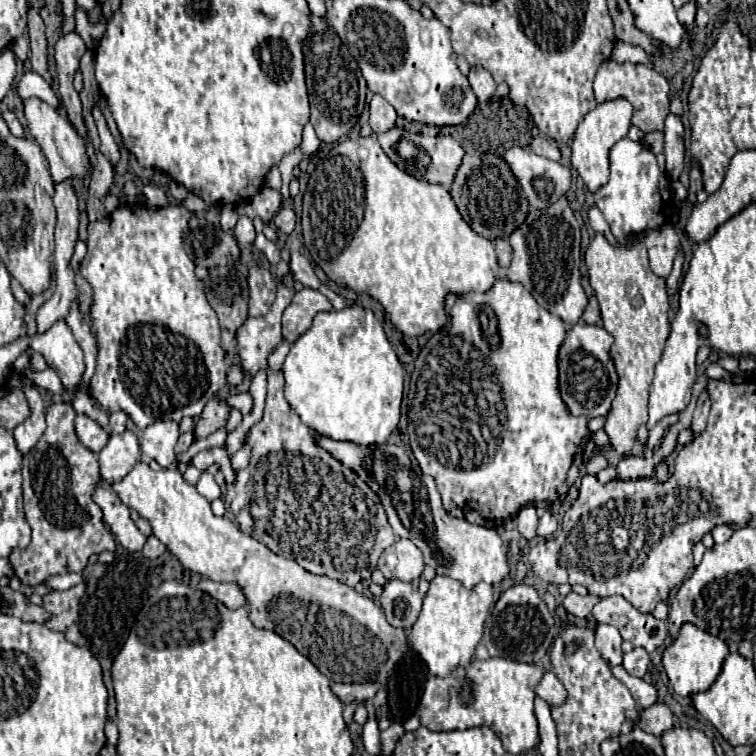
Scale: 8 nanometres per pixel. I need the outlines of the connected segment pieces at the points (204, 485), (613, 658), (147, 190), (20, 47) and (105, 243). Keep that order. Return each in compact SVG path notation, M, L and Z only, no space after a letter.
M202 474L200 482L196 486L198 486L200 494L204 494L204 496L208 496L212 500L216 500L220 496L220 486L214 482L214 476L210 476L210 474Z
M598 624L594 632L596 632L596 648L602 654L602 658L610 664L610 667L622 664L622 650L620 650L622 638L620 638L620 632L616 630L616 626Z
M148 184L144 187L144 195L150 200L150 205L162 207L167 204L167 197L164 190L154 184Z
M18 36L14 42L12 42L12 52L20 58L20 60L26 60L28 56L28 40L24 36Z
M120 206L118 210L108 214L104 220L88 226L88 254L80 264L80 274L90 282L92 290L94 290L90 314L92 314L92 322L94 322L92 328L98 336L98 364L96 364L96 372L94 372L90 384L88 384L88 394L96 402L100 402L100 406L108 412L114 412L118 408L124 410L132 418L132 422L142 430L156 420L180 422L184 416L190 416L190 418L200 416L206 402L220 388L226 386L226 374L228 374L228 368L232 364L230 356L220 348L220 328L218 328L216 312L210 308L210 304L204 296L204 284L202 284L202 280L198 280L194 276L194 262L188 258L188 254L182 246L182 234L184 234L184 228L186 228L188 220L190 220L190 212L182 206L164 206L164 208Z

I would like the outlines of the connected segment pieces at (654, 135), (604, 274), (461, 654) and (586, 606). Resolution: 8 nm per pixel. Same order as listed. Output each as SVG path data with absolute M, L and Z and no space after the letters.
M650 132L644 136L644 144L654 152L662 154L664 152L664 134L662 132Z
M596 234L584 260L590 272L590 286L594 288L602 310L604 328L614 336L612 360L616 364L620 382L612 410L606 416L604 430L610 436L612 448L624 458L630 454L636 442L638 428L648 420L648 398L654 366L660 362L670 336L668 286L664 278L650 270L647 248L642 242L636 242L632 248L614 248L602 234Z
M436 576L430 582L430 590L424 596L422 612L412 626L410 642L432 674L448 676L454 668L466 666L472 660L474 650L482 640L484 622L493 604L494 592L490 584L480 582L480 586L466 590L460 582L448 576Z
M570 592L570 594L564 598L564 608L566 608L568 614L584 620L596 602L598 602L598 598L592 596L592 594L588 594L588 596L578 596L576 592Z

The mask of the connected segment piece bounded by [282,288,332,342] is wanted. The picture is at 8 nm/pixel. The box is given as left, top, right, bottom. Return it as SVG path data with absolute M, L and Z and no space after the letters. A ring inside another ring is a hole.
M302 288L294 294L290 306L284 310L282 316L282 334L284 340L296 342L310 326L318 312L330 312L332 304L324 298L318 290Z

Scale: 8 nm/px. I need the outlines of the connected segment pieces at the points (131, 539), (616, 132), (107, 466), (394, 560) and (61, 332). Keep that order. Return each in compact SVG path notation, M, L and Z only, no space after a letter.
M96 484L92 500L100 506L100 510L104 514L104 524L112 530L116 540L130 552L142 550L146 536L136 528L134 520L130 518L128 506L124 506L120 502L120 498L114 494L114 490L102 488Z
M618 98L612 102L602 102L594 110L590 110L584 120L578 124L574 142L572 142L572 166L584 180L584 186L594 194L598 188L602 188L608 182L610 170L608 170L608 152L610 148L622 140L628 134L632 118L632 106L628 100Z
M126 430L124 434L112 434L108 444L100 450L100 484L110 486L120 482L140 460L138 438L134 432Z
M398 540L380 554L378 570L384 574L386 580L412 582L420 578L424 570L422 554L410 540Z
M64 320L56 322L48 332L36 334L30 348L44 356L46 364L60 376L66 390L82 388L82 374L86 368L82 350Z

